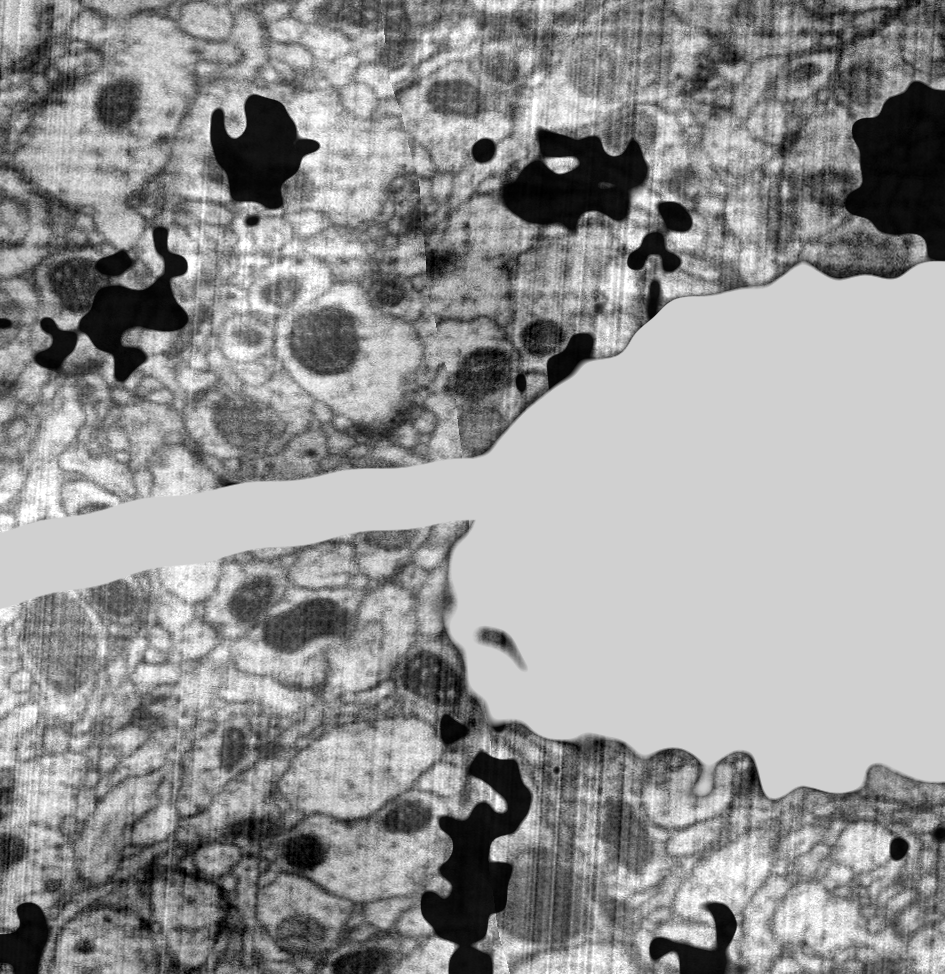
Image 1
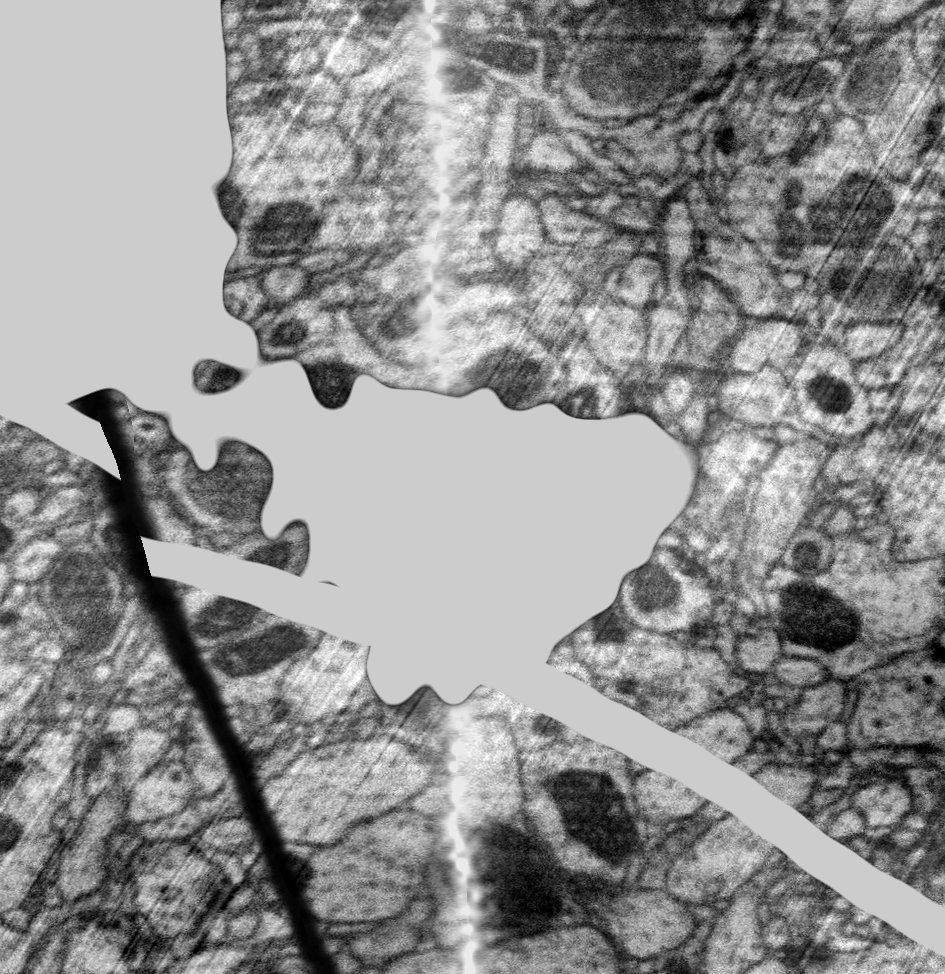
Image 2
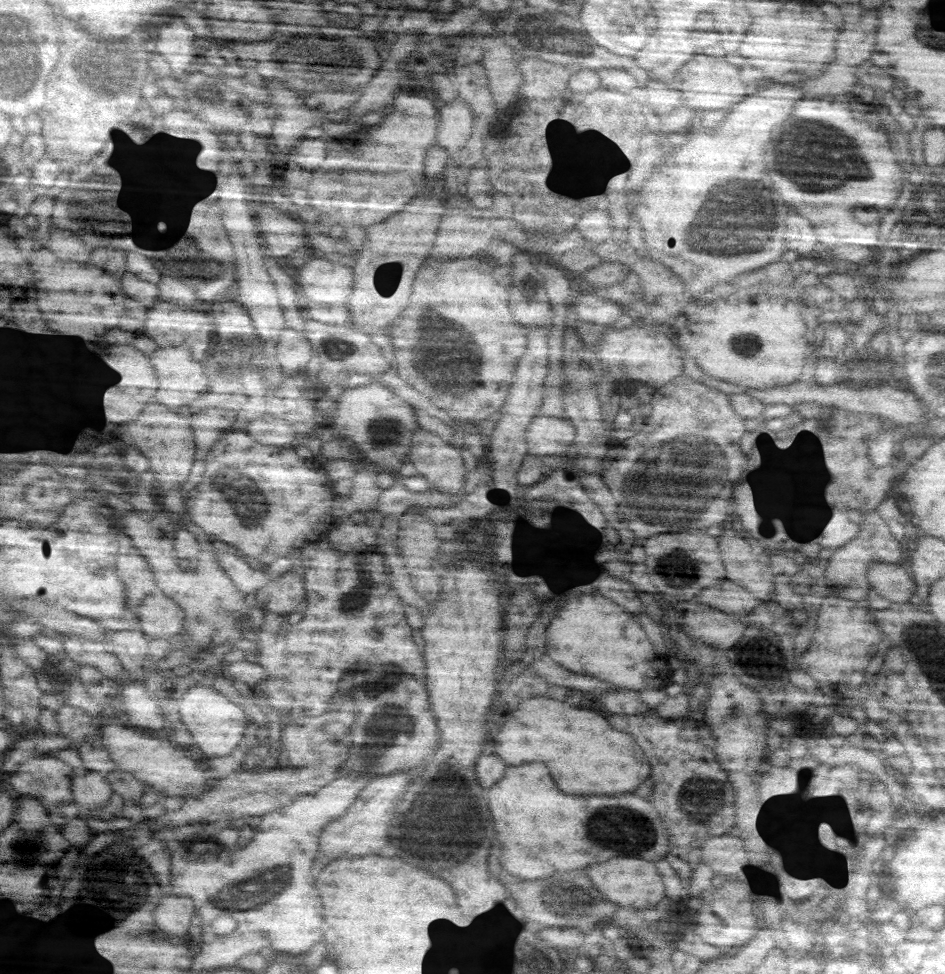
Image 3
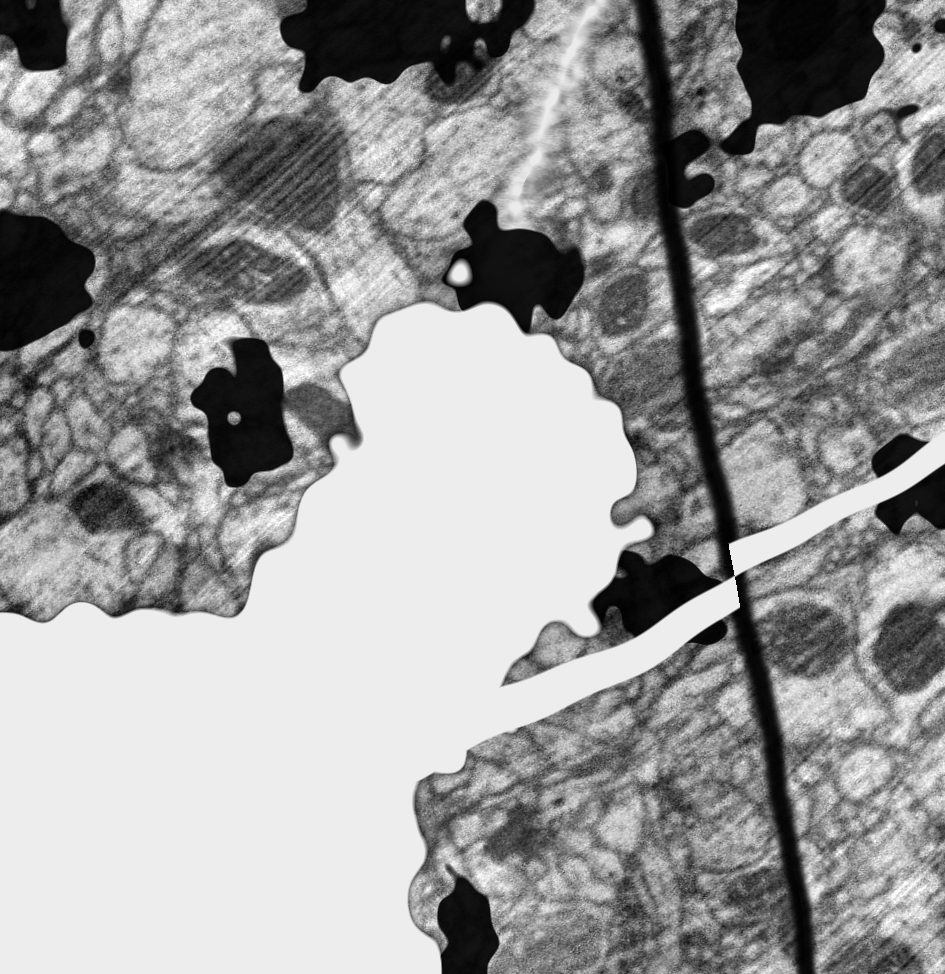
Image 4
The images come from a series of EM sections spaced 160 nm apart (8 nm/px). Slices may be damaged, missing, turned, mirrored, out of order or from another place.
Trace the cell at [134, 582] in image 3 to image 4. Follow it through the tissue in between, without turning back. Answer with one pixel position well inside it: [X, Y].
[141, 552]

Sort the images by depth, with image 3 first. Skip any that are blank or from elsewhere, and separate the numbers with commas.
3, 4, 2, 1

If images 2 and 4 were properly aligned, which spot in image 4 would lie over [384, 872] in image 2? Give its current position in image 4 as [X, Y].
[370, 111]

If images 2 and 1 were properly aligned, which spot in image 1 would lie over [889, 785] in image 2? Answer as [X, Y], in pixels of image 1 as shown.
[887, 829]

